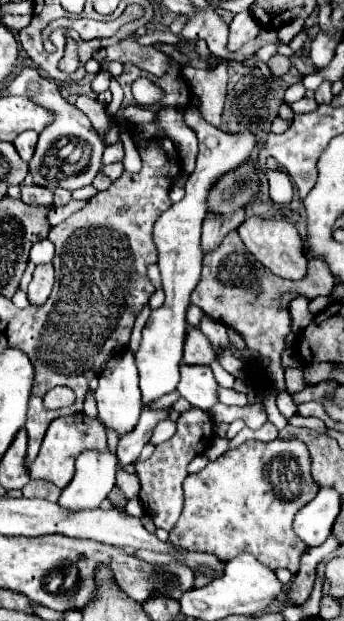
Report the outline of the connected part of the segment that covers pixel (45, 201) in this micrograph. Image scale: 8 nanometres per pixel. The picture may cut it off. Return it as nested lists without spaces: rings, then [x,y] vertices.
[[[20,185],[22,191],[22,201],[28,205],[52,205],[52,191],[48,191],[46,187],[36,187],[36,185]]]

